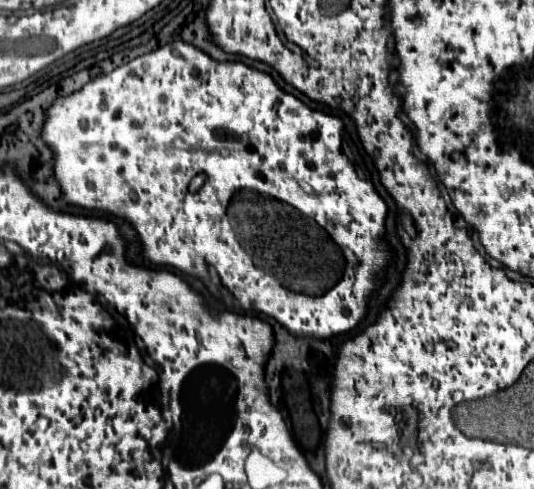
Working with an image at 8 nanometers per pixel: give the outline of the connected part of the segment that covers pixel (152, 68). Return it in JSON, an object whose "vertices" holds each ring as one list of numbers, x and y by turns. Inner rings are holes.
{"vertices":[[175,41,171,45,165,45,153,53,147,53,143,57,137,57,117,67,109,75,87,83,81,91,75,91,69,97,57,99,49,109,41,137,55,151,55,177,63,189,67,203,127,219,141,237,143,255,155,265,161,265,161,267,169,265,185,273,191,273,203,281,207,279,207,267,215,267,223,285,235,295,239,309,247,313,275,317,293,335,329,339,333,335,341,335,353,329,365,317,369,295,377,291,377,287,381,285,379,277,385,275,385,267,391,263,393,253,383,241,387,205,377,195,372,182,369,179,360,178,354,164,341,153,343,121,323,111,309,109,297,97,281,91,277,83,271,79,271,75,261,73,253,67,247,67,245,63,239,63,239,61,217,63,203,51,195,49,193,45],[195,175,201,175,205,181,195,193,189,193,189,183],[237,191,239,191,239,227,235,227,233,221,229,223,229,217,227,217,227,205],[299,275,305,275,305,293,299,291,297,287]]}

